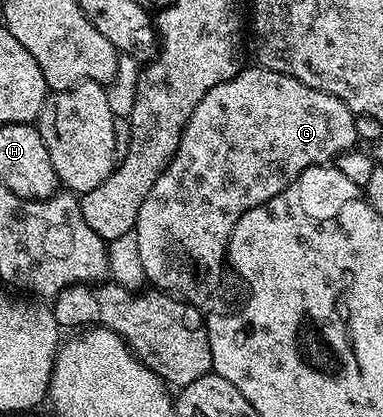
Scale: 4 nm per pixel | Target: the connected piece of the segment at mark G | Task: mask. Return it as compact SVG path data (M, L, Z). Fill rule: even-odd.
M243 68L232 80L228 80L224 84L216 84L216 88L212 88L212 92L208 92L208 96L204 96L204 100L200 100L200 104L196 104L196 112L192 112L192 116L184 128L180 148L176 148L176 156L172 156L172 160L166 171L160 176L160 180L156 180L156 184L152 184L152 192L148 192L144 204L140 204L140 216L136 216L136 224L132 231L136 236L136 245L140 248L140 264L144 264L144 276L147 283L153 289L160 290L162 293L186 303L191 308L203 308L202 306L208 305L213 300L214 289L222 282L222 266L224 270L224 263L227 261L230 248L230 237L240 216L244 216L244 212L272 200L272 196L280 196L280 192L284 192L284 188L288 188L288 184L292 184L296 180L296 176L300 176L300 172L313 166L333 163L337 154L352 149L358 142L354 123L356 115L340 100L336 100L336 96L328 96L328 92L308 88L308 84L300 84L300 80L287 74L261 68L253 69ZM170 249L174 249L174 254L166 254L166 250Z

